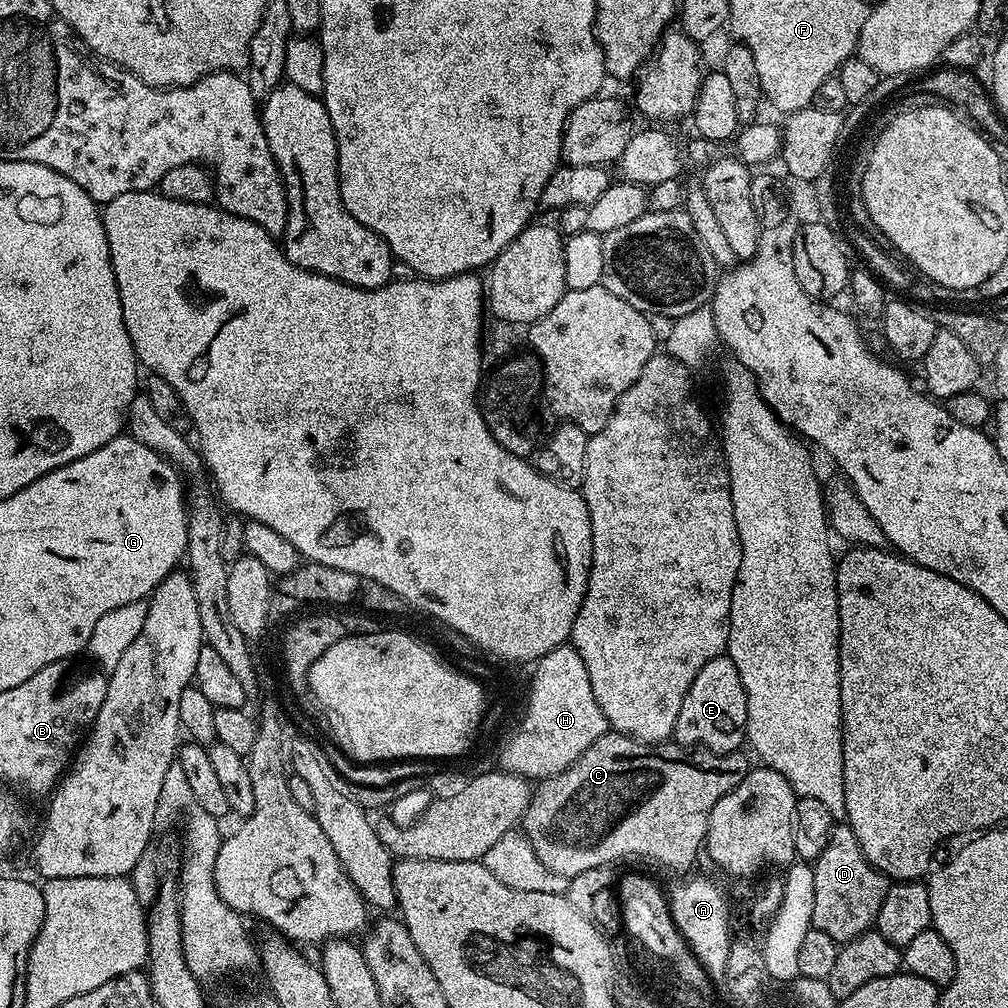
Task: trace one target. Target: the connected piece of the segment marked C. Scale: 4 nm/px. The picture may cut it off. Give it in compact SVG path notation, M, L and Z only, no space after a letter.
M607 731L590 750L583 752L570 767L562 770L562 774L552 776L548 780L539 781L535 785L532 793L532 801L528 803L528 808L524 812L522 821L522 831L525 838L534 846L534 854L538 854L539 860L545 866L550 866L550 870L569 878L582 874L582 870L594 870L594 866L616 866L619 860L628 860L631 856L641 856L644 860L657 860L664 868L673 868L676 872L687 873L692 863L696 860L696 855L701 855L708 839L708 823L710 822L710 810L718 806L718 798L730 794L742 778L750 770L750 763L743 756L743 751L737 750L727 754L709 752L707 750L689 750L675 742L661 742L659 744L646 744L642 740L636 740L633 736L624 736L621 732Z

